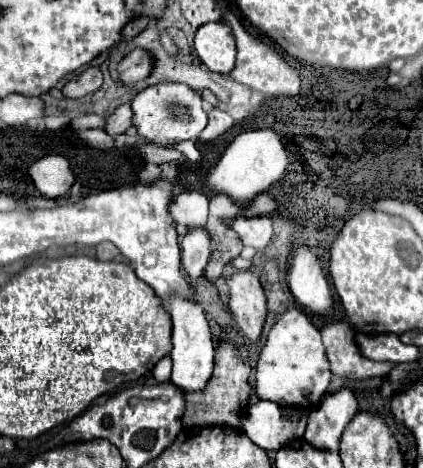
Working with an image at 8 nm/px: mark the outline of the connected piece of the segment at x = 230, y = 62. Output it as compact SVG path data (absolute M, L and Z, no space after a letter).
M222 21L202 25L194 35L194 51L210 71L230 73L236 61L236 37L232 27Z

